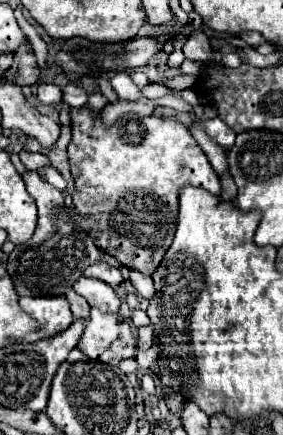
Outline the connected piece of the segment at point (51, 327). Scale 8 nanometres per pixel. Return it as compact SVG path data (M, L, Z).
M26 296L26 298L20 298L20 308L26 314L30 314L34 320L38 320L38 324L40 324L40 328L36 332L30 332L22 340L18 340L22 344L50 338L50 336L66 330L66 326L70 326L70 322L74 320L64 296L60 296L60 298L30 298L30 296Z

